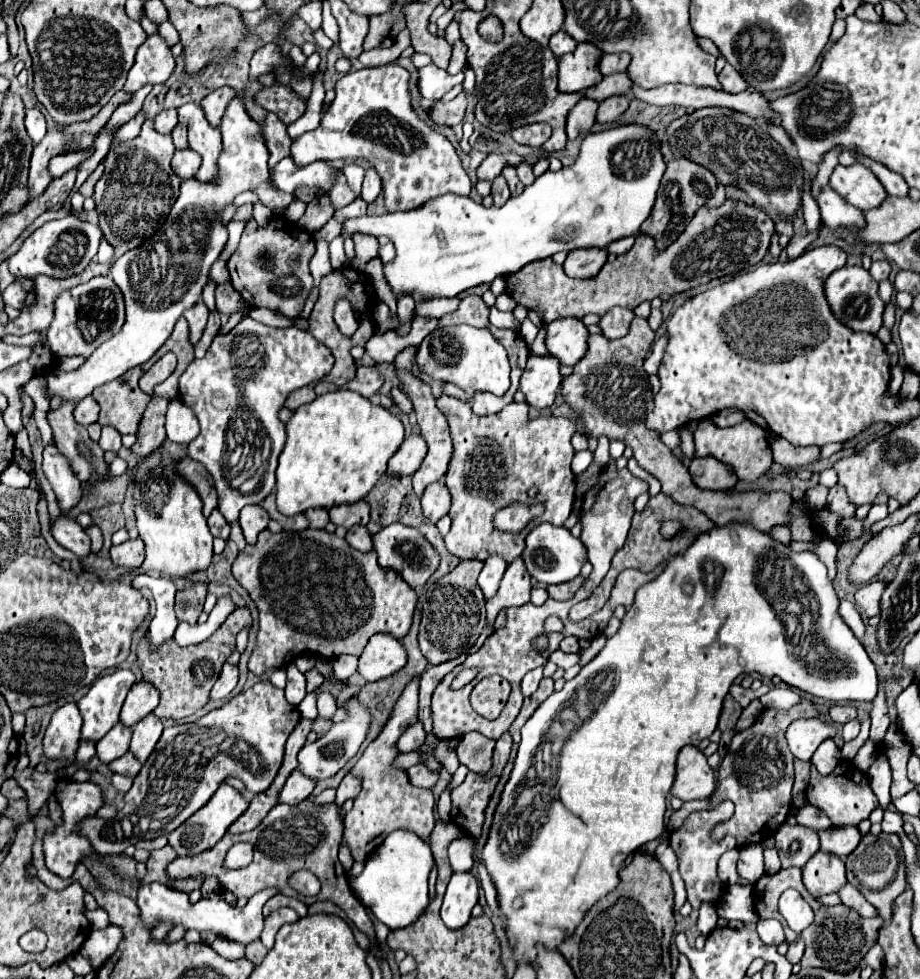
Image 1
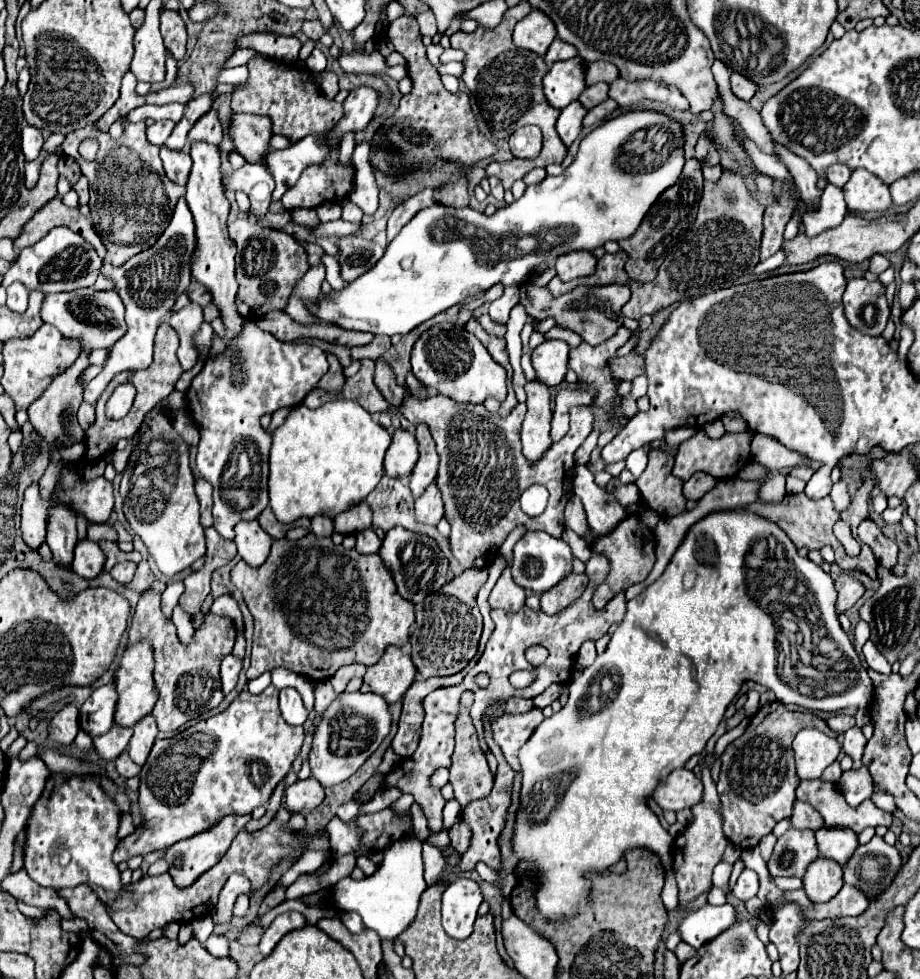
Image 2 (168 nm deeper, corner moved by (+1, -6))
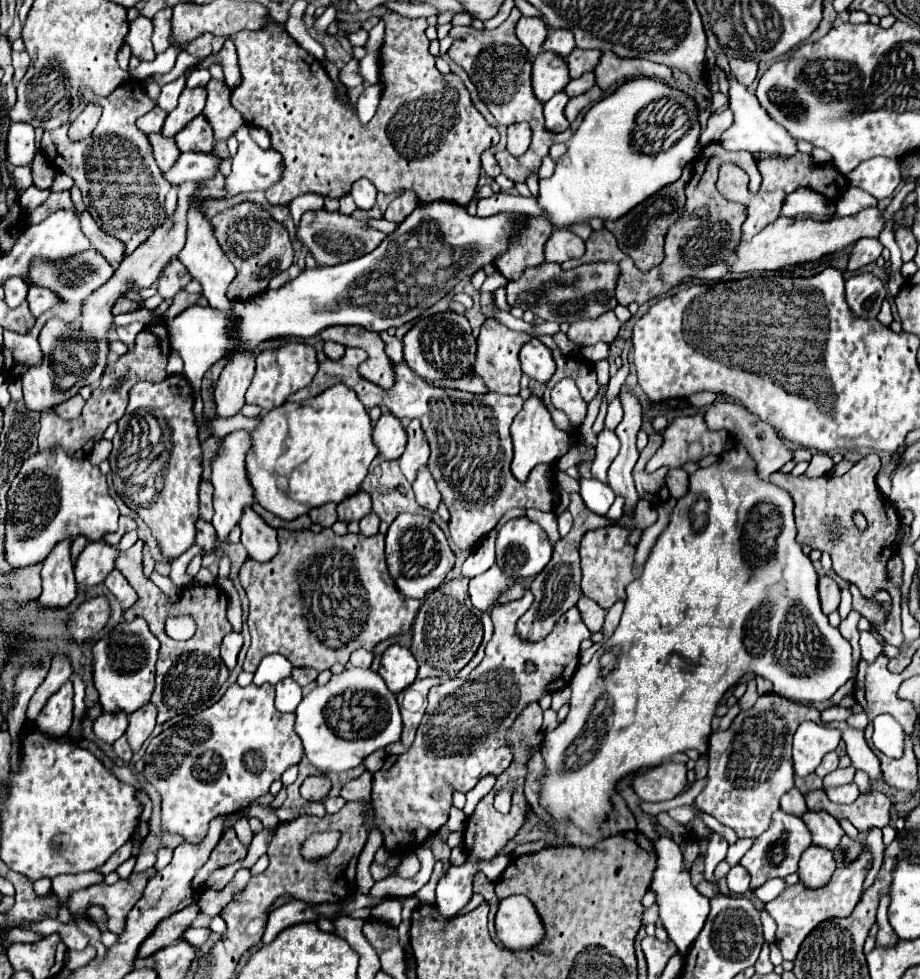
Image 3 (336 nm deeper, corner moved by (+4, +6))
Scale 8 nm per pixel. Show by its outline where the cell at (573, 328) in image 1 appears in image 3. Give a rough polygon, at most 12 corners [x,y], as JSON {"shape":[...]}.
{"shape":[[535,337],[521,347],[523,373],[547,383],[553,351]]}

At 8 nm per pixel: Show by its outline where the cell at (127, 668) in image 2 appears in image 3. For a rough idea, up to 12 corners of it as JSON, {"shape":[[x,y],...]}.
{"shape":[[141,617],[93,649],[105,713],[133,713],[155,689],[159,641]]}

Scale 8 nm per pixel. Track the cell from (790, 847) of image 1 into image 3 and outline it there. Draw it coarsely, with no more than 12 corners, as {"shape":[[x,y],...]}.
{"shape":[[785,811],[741,859],[751,889],[795,873],[811,845],[805,821]]}

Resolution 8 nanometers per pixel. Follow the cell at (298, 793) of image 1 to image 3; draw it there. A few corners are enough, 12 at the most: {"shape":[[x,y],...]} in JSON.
{"shape":[[307,777],[301,797],[321,801],[331,789],[327,777]]}

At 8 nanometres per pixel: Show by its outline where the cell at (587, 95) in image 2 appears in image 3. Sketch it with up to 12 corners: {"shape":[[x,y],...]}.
{"shape":[[585,73],[565,87],[569,97],[587,93],[595,85],[595,75]]}

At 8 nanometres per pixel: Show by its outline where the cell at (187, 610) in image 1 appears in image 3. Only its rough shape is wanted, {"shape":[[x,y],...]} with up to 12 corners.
{"shape":[[203,519],[197,521],[195,543],[205,553],[219,549],[215,527]]}

